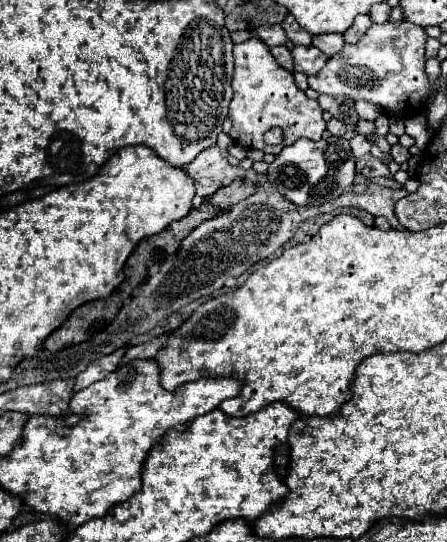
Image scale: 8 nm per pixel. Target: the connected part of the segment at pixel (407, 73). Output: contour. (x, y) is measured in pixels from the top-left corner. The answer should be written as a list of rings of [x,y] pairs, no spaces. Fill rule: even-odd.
[[[408,21],[372,25],[356,45],[344,45],[340,53],[328,59],[324,69],[308,77],[308,85],[318,93],[370,101],[394,117],[420,113],[420,107],[424,107],[426,95],[430,93],[430,83],[424,71],[426,39],[428,35],[424,29]]]

